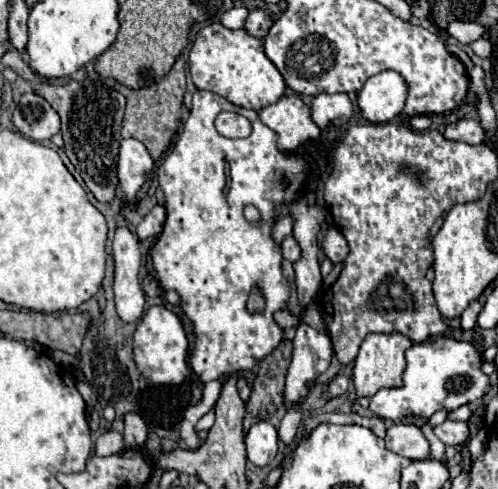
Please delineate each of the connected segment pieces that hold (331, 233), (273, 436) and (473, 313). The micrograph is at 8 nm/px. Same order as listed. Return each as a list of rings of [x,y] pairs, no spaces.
[[[330,228],[322,240],[322,250],[326,258],[332,260],[332,264],[340,264],[348,256],[348,244],[344,242],[344,236],[336,230]]]
[[[260,420],[246,432],[248,460],[256,466],[266,466],[274,460],[278,452],[278,430],[268,422]]]
[[[474,300],[460,316],[460,324],[462,324],[462,330],[474,330],[476,326],[476,318],[478,318],[478,312],[480,312],[482,304],[478,300]]]

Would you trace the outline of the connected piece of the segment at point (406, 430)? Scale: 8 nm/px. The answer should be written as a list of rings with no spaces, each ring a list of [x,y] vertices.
[[[392,424],[386,432],[386,448],[410,460],[426,460],[430,454],[428,440],[422,430],[412,424]]]

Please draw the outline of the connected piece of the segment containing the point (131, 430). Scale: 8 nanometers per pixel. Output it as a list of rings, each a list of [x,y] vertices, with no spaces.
[[[136,412],[124,416],[124,444],[126,446],[144,446],[146,442],[146,424]]]

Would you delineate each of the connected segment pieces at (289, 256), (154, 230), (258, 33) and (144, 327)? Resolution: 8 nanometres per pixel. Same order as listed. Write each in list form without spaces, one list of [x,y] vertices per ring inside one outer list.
[[[294,236],[284,238],[284,242],[282,242],[282,256],[284,256],[286,260],[290,260],[290,262],[296,262],[296,260],[300,258],[300,246],[298,246],[298,242],[294,240]]]
[[[156,204],[156,206],[142,218],[142,222],[138,224],[138,228],[136,228],[138,238],[144,240],[144,238],[148,238],[148,236],[158,236],[158,234],[162,232],[164,220],[166,220],[166,210],[164,210],[164,206]]]
[[[252,10],[244,22],[244,30],[256,38],[264,38],[272,26],[272,18],[264,10]]]
[[[152,306],[134,332],[134,360],[148,380],[154,384],[180,384],[188,376],[188,338],[182,328],[182,322],[174,312],[164,306]]]

